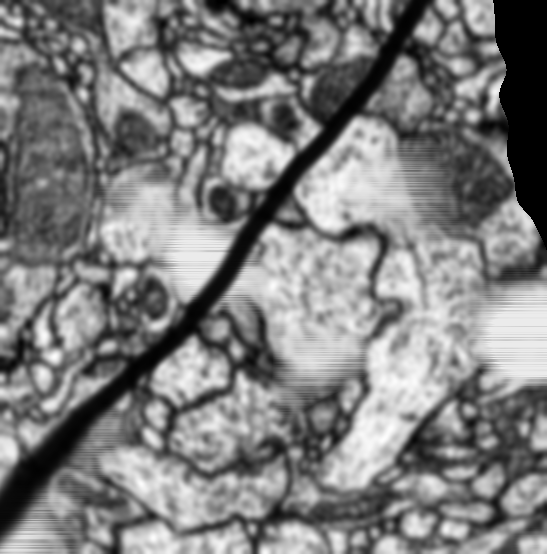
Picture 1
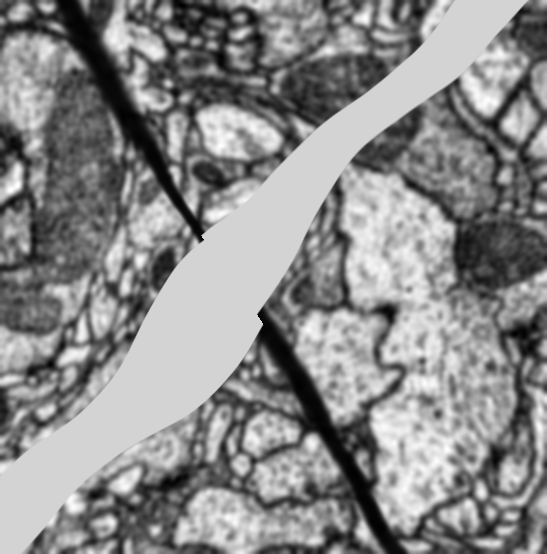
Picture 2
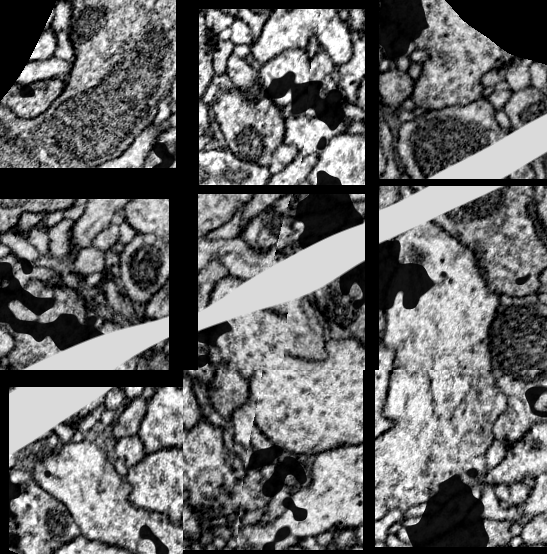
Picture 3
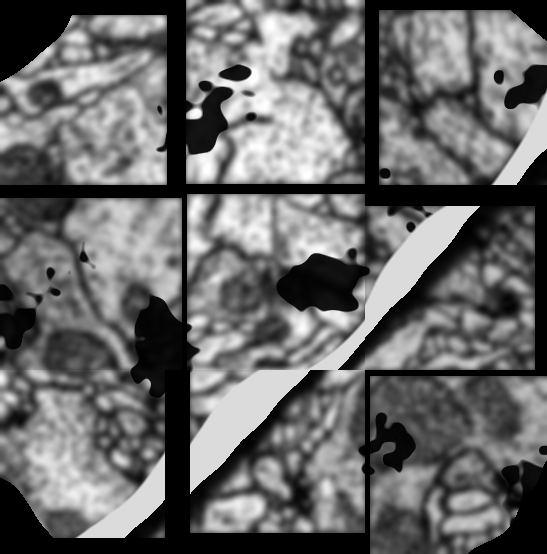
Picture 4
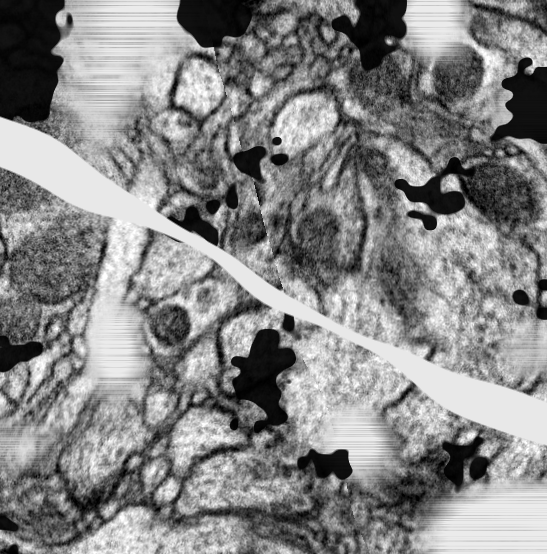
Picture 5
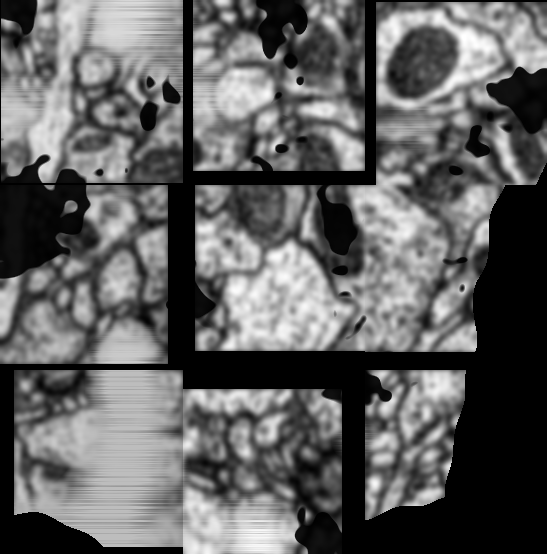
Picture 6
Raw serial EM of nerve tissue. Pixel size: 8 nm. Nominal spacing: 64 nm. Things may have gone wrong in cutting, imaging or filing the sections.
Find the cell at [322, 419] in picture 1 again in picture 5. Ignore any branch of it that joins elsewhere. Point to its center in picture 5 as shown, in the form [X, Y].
[341, 517]

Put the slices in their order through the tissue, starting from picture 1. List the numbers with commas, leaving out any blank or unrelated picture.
1, 2, 3, 4, 5, 6

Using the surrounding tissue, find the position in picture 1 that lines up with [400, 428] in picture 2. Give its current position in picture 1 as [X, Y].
[393, 366]

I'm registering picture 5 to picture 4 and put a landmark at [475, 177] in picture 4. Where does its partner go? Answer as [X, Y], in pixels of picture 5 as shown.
[204, 515]

